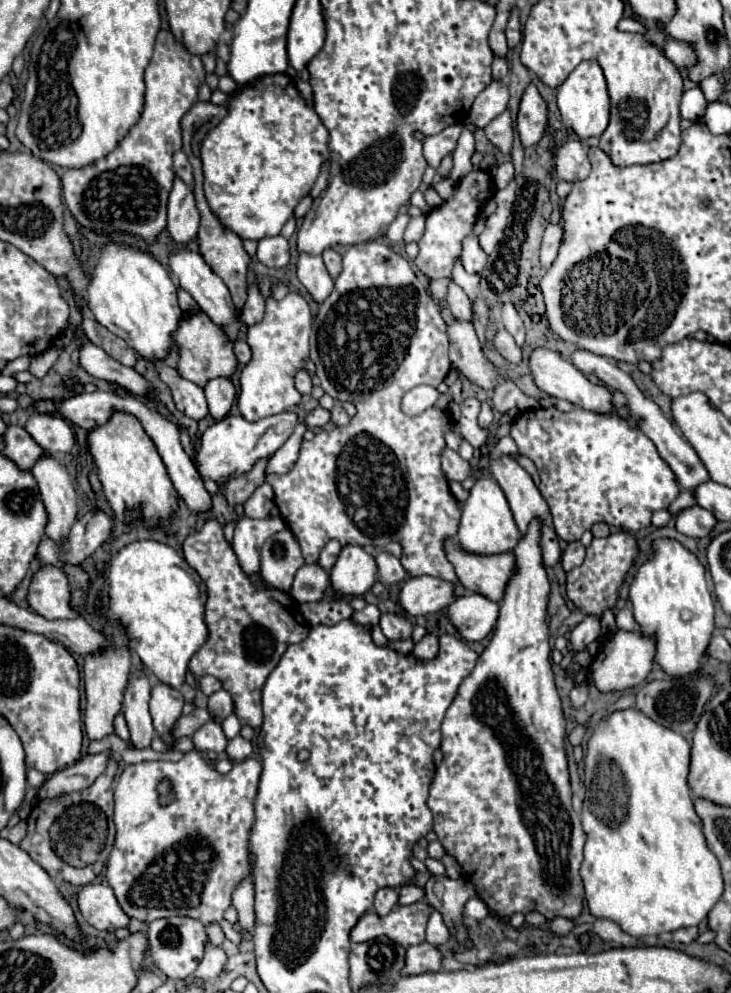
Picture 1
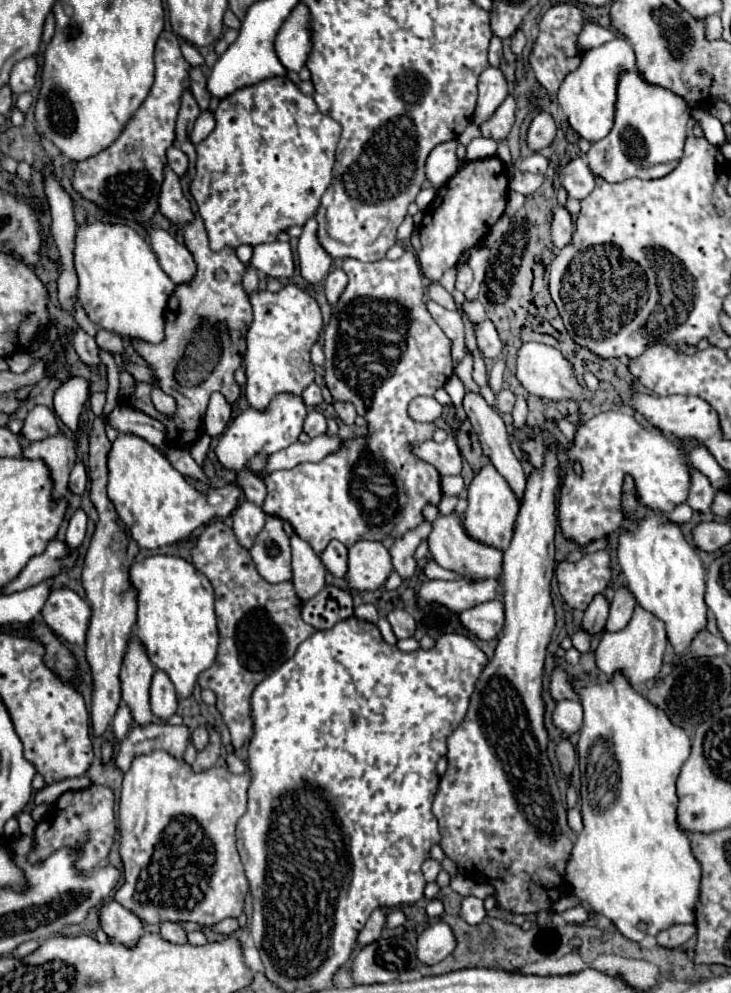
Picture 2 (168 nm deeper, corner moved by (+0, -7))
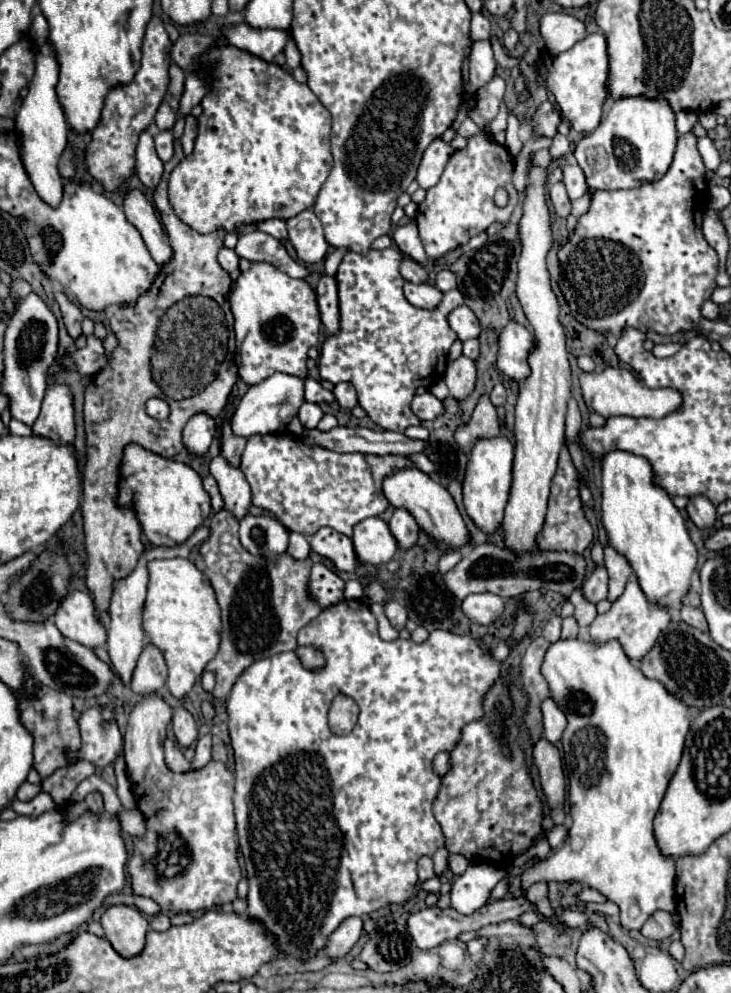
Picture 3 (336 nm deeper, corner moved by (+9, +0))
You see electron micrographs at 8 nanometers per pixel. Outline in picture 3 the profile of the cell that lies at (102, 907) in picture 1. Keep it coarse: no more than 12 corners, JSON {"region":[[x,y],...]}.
{"region":[[113,905],[101,915],[105,939],[121,957],[145,945],[139,909]]}

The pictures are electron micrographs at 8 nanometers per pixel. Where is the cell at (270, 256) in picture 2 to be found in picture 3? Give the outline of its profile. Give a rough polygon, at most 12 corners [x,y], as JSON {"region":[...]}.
{"region":[[263,231],[239,235],[235,253],[251,263],[273,263],[303,279],[279,239]]}

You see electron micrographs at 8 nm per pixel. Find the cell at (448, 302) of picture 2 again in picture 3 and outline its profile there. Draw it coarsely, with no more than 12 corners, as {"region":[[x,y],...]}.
{"region":[[403,259],[401,275],[411,283],[427,283],[427,269]]}

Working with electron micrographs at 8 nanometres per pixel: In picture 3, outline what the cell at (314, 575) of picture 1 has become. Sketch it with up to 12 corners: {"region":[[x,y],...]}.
{"region":[[291,533],[289,553],[293,559],[307,559],[311,553],[309,539]]}

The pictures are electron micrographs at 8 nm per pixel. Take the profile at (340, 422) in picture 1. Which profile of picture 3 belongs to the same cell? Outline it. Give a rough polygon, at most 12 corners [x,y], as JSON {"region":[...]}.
{"region":[[337,383],[333,395],[341,409],[353,409],[357,395],[351,383]]}

